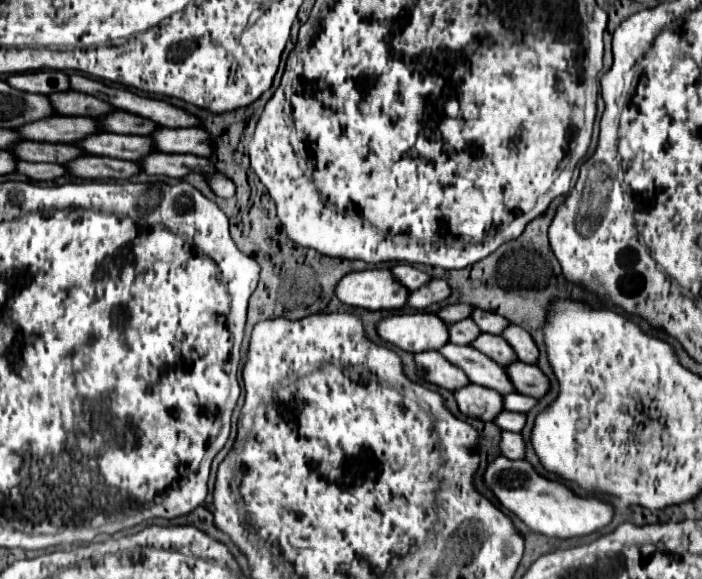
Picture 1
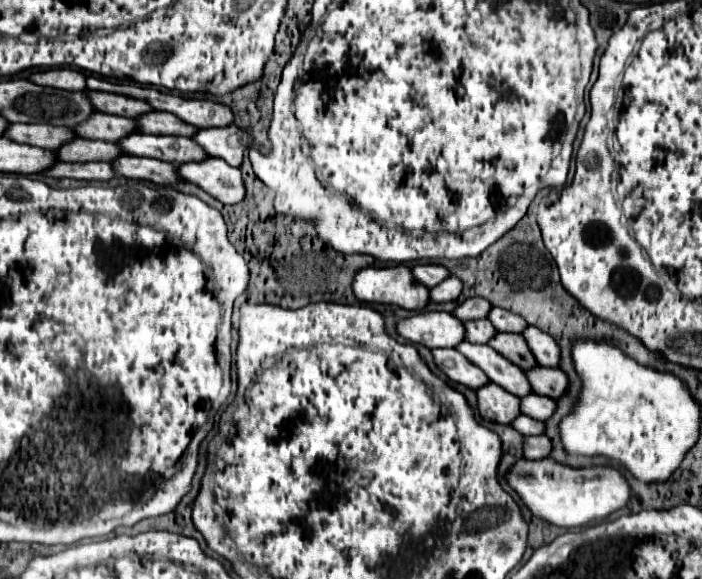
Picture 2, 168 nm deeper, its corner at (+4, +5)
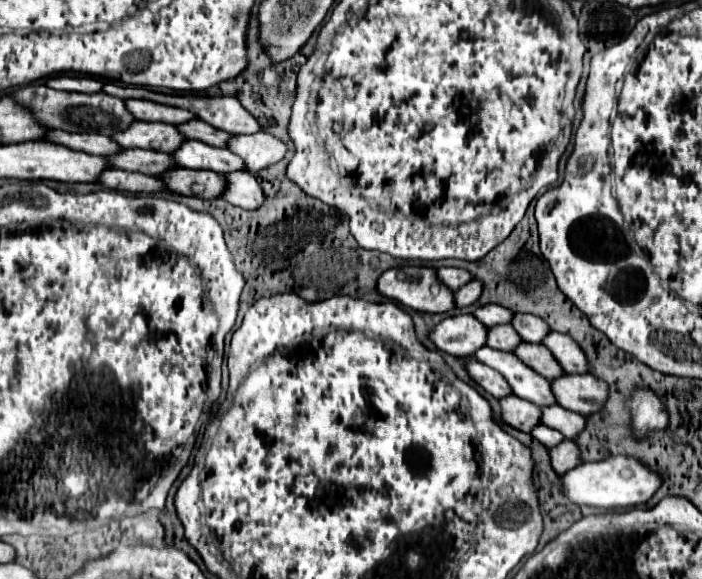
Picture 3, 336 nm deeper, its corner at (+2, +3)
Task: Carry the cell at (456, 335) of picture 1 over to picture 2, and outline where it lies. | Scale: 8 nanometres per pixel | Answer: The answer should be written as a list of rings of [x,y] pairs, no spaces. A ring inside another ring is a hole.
[[[476,319],[476,321],[464,321],[464,329],[466,341],[472,343],[488,343],[488,339],[492,335],[496,335],[496,329],[492,327],[492,323],[488,319]]]

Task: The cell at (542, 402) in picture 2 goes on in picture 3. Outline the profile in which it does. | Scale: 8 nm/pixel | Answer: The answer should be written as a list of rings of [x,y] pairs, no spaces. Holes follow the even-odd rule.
[[[552,405],[542,409],[542,425],[562,431],[566,439],[574,439],[582,429],[586,429],[586,415],[568,411],[560,405]]]

